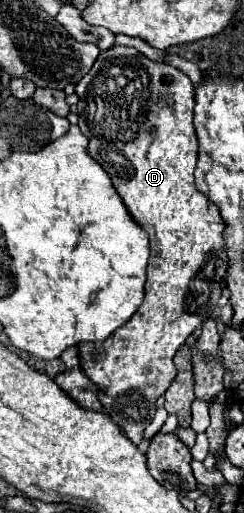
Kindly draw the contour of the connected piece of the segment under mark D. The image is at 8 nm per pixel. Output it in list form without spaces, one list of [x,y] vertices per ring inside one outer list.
[[[115,45],[103,51],[95,61],[95,69],[87,73],[75,87],[79,95],[77,115],[79,129],[89,139],[89,155],[109,173],[129,215],[149,233],[149,257],[146,268],[145,294],[137,313],[102,342],[81,341],[79,363],[85,375],[97,385],[97,397],[121,427],[125,437],[135,445],[143,443],[143,431],[155,415],[155,401],[167,391],[177,375],[173,357],[195,327],[209,317],[219,299],[227,269],[227,253],[223,243],[223,221],[217,207],[197,191],[193,171],[197,163],[197,137],[193,129],[195,87],[191,79],[163,63],[149,61],[137,49]]]

